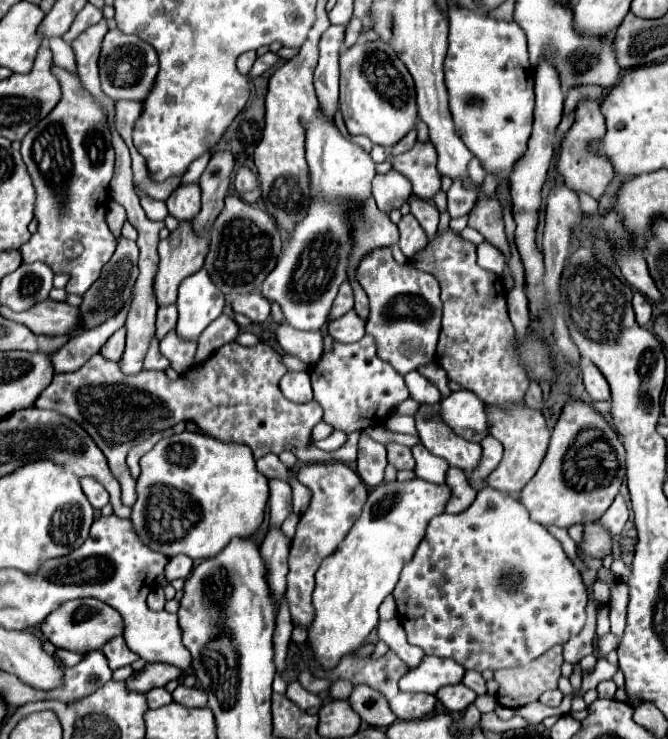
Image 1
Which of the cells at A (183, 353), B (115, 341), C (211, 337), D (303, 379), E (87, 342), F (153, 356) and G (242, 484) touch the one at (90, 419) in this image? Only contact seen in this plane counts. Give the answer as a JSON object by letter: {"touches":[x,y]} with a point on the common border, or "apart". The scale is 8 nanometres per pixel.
{"A":{"touches":[187,369]},"B":{"touches":[108,359]},"C":{"touches":[215,353]},"D":{"touches":[285,395]},"E":{"touches":[78,368]},"F":{"touches":[153,369]},"G":{"touches":[236,443]}}

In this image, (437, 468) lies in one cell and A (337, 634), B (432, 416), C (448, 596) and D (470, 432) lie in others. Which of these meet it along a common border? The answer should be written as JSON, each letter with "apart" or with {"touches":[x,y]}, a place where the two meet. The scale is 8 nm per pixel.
{"A":{"touches":[429,481]},"B":{"touches":[434,454]},"C":"apart","D":"apart"}

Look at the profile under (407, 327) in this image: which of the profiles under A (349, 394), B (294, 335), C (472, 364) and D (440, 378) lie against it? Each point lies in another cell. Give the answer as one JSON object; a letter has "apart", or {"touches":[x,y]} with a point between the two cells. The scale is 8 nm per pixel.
{"A":{"touches":[382,358]},"B":"apart","C":{"touches":[440,299]},"D":{"touches":[425,364]}}

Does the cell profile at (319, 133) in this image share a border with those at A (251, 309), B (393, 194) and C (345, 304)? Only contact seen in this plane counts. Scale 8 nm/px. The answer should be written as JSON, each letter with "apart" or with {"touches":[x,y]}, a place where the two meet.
{"A":{"touches":[264,297]},"B":{"touches":[371,185]},"C":{"touches":[335,299]}}

